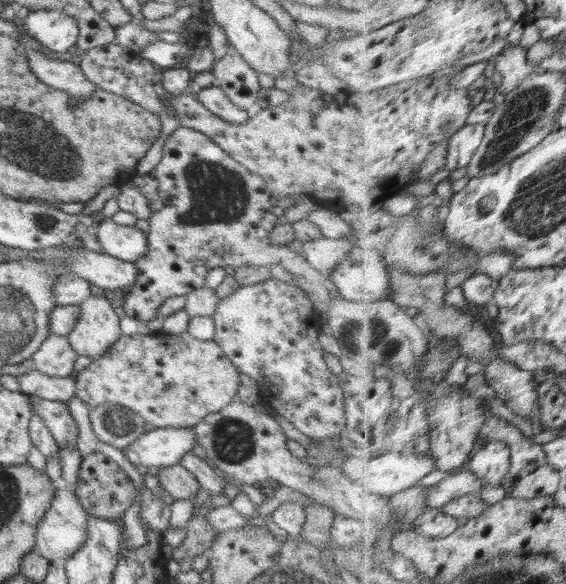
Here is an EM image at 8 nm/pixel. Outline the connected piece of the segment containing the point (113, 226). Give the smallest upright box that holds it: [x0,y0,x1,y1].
[96,218,148,262]

